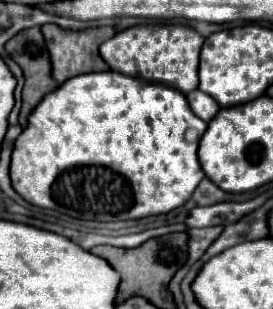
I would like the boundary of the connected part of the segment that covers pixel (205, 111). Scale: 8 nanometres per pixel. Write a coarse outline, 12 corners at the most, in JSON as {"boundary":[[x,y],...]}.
{"boundary":[[199,89],[187,93],[193,113],[211,121],[219,103]]}

